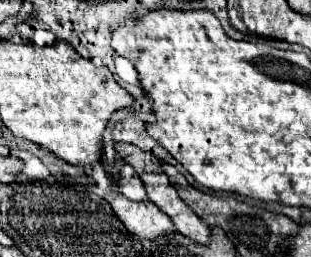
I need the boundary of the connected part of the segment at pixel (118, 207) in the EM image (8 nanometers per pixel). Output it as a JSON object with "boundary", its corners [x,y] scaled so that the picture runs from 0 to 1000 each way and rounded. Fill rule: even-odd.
{"boundary":[[[376,747],[338,755],[338,778],[357,794],[363,833],[402,872],[402,887],[434,911],[441,926],[498,934],[511,911],[556,903],[550,848],[524,833],[498,794],[479,778],[415,778]]]}

